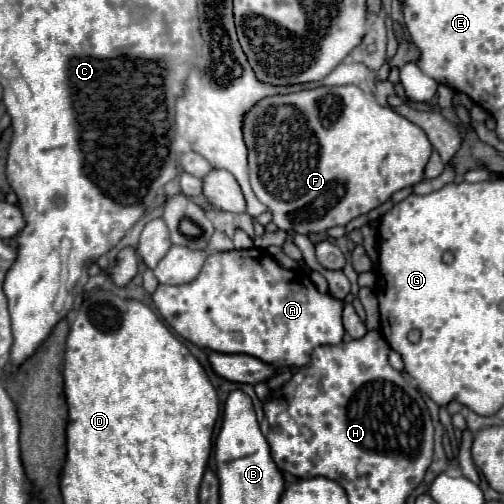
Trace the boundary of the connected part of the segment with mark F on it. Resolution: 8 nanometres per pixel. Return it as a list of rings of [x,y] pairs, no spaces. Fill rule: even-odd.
[[[346,84],[346,86],[318,86],[318,88],[308,88],[308,90],[300,90],[300,92],[292,92],[292,94],[276,94],[276,96],[266,96],[264,100],[256,102],[246,114],[244,114],[244,122],[242,122],[242,130],[244,130],[244,142],[248,146],[248,164],[250,164],[250,182],[252,182],[252,190],[256,192],[258,200],[270,208],[272,212],[272,222],[278,226],[278,230],[284,232],[296,232],[296,234],[318,234],[318,232],[326,232],[334,226],[346,226],[350,220],[354,220],[356,216],[362,216],[374,208],[378,208],[380,204],[384,204],[394,192],[414,186],[424,178],[424,166],[432,154],[432,144],[428,140],[428,136],[424,134],[422,128],[418,128],[416,124],[408,122],[406,118],[402,118],[400,114],[396,114],[392,108],[388,106],[380,106],[372,96],[364,94],[358,86],[354,84]]]

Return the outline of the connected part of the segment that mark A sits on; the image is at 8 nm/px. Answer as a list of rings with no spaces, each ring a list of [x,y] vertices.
[[[230,250],[208,256],[200,276],[182,286],[160,284],[152,294],[156,310],[172,331],[200,348],[220,354],[250,354],[276,366],[308,366],[312,348],[320,344],[340,344],[344,338],[342,306],[332,294],[322,294],[302,270],[284,270],[266,250]]]

